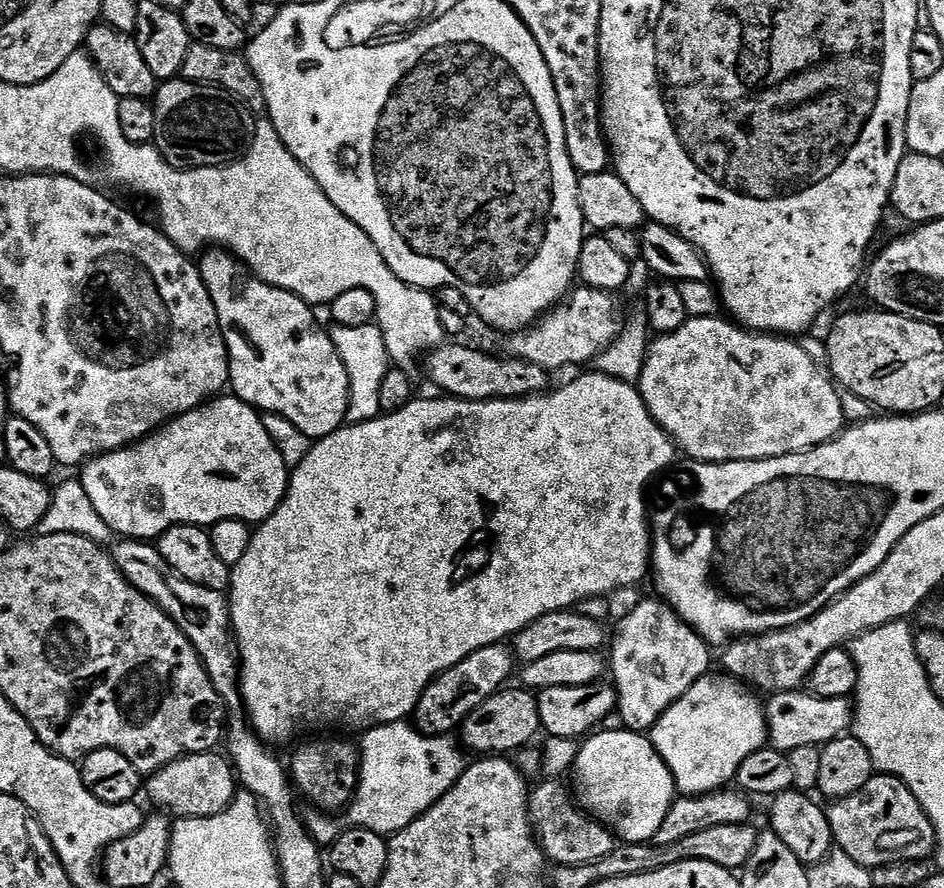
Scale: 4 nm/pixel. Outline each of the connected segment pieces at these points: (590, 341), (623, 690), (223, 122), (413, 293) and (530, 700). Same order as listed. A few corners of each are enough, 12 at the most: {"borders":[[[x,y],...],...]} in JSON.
{"borders":[[[576,286],[503,355],[549,370],[595,361],[617,297]],[[659,598],[611,637],[616,707],[647,733],[713,649]],[[177,78],[154,97],[155,147],[173,168],[222,168],[257,117]],[[374,280],[375,323],[405,370],[445,343],[431,291]],[[505,686],[458,736],[469,753],[516,754],[541,735],[536,696]]]}

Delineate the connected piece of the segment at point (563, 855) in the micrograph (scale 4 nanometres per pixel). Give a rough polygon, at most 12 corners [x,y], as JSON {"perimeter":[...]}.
{"perimeter":[[548,778],[528,817],[549,861],[585,864],[618,843]]}

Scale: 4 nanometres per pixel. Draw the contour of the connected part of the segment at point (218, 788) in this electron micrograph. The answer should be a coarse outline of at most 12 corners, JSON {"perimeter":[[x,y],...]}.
{"perimeter":[[216,750],[151,773],[161,813],[206,818],[232,805],[238,777]]}

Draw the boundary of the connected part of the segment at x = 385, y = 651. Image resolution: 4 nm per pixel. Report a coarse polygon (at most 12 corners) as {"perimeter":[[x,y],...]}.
{"perimeter":[[593,370],[309,447],[226,593],[265,744],[649,575]]}

